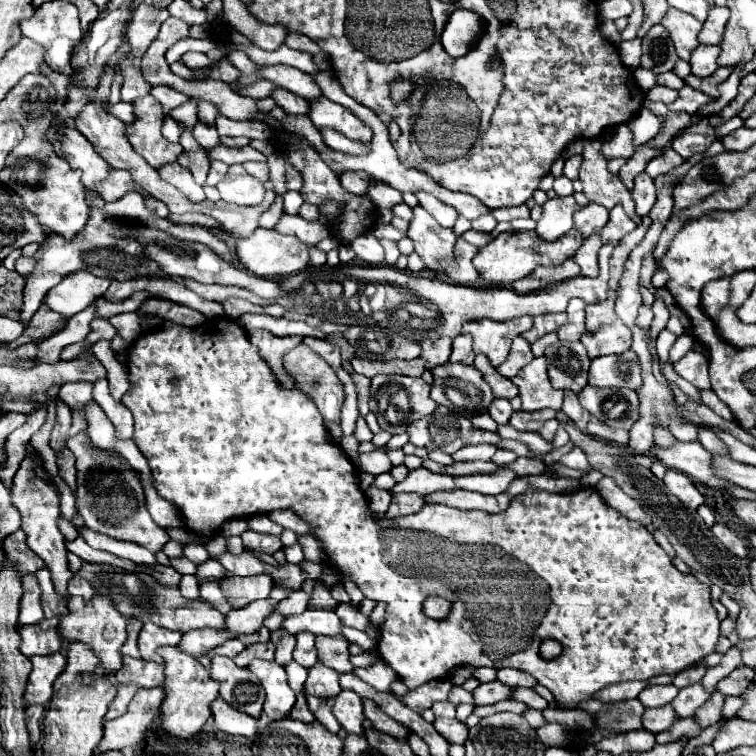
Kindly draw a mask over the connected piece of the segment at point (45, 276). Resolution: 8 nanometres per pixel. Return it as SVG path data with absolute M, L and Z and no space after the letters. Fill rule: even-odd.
M92 209L86 227L72 241L66 241L64 237L50 233L48 239L40 245L40 249L34 255L34 259L36 259L34 271L26 277L24 307L20 311L20 319L30 321L30 317L40 307L44 295L48 293L48 289L54 287L56 283L60 283L66 275L76 273L80 269L88 269L90 273L94 273L98 277L108 277L108 279L138 279L140 275L164 277L166 273L160 271L160 265L156 265L156 261L152 261L152 259L146 259L148 255L144 253L144 243L140 243L134 237L122 237L122 239L114 237L112 231L116 227L122 227L120 219L114 219L112 215L104 215L104 211Z

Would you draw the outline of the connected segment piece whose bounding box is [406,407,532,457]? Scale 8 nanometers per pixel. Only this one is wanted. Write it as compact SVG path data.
M436 407L436 411L434 411L432 415L426 415L426 417L420 419L420 421L412 421L410 427L406 429L406 433L408 433L408 437L410 437L410 443L416 445L416 447L424 447L424 449L428 449L428 451L440 449L440 447L456 441L458 435L460 435L460 431L462 431L462 447L464 447L464 445L490 443L490 445L496 445L496 447L506 447L506 449L514 451L518 457L532 457L532 451L528 451L528 447L526 447L524 443L520 443L520 441L506 441L506 443L504 443L504 439L500 439L498 433L490 433L490 431L472 427L472 423L470 423L466 417L462 417L460 413L450 411L448 407Z

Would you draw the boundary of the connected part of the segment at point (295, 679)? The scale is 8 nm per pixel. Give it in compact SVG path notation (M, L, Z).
M292 661L290 665L286 665L284 669L286 669L286 673L288 673L288 683L290 683L290 687L292 687L296 693L302 691L302 685L304 685L304 681L306 681L306 669L304 669L302 665L298 665L296 661Z

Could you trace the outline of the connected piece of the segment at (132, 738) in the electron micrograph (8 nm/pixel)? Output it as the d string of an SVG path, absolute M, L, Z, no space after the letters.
M162 685L154 689L138 689L128 711L104 723L104 737L98 743L98 749L110 751L110 749L136 747L142 741L144 731L158 717L164 695L166 693Z

